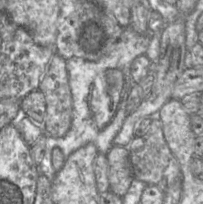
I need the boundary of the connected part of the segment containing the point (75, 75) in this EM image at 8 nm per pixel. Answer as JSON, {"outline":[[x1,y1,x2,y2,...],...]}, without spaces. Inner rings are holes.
{"outline":[[127,26,111,50,99,60,88,61,79,57,66,60,73,101,71,126,62,137,54,138,46,135,46,150,43,160,38,166,39,174,43,174,53,181,55,170,52,164,52,152,54,148,59,148,65,159,87,143,93,143,100,154,107,154,127,116,126,102,129,92,135,84,131,76,132,62,137,56,146,53,150,39,151,34,139,34]]}

